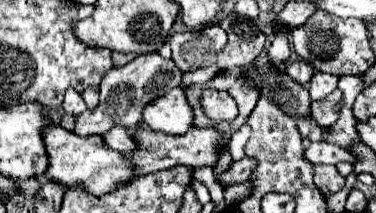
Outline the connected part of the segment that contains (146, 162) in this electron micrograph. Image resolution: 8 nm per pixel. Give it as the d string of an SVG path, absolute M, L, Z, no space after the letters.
M139 128L137 132L133 132L133 140L137 144L137 150L129 156L129 162L135 170L135 174L145 176L145 174L153 174L157 170L167 170L169 166L175 164L183 164L183 166L215 166L217 158L219 158L219 150L215 146L217 142L217 130L215 128L191 128L187 134L181 136L173 136L173 134L157 134L149 128Z

